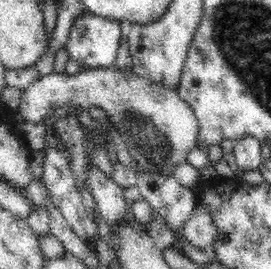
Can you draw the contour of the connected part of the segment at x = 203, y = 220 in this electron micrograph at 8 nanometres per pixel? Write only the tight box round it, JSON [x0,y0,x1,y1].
[182,204,217,249]

